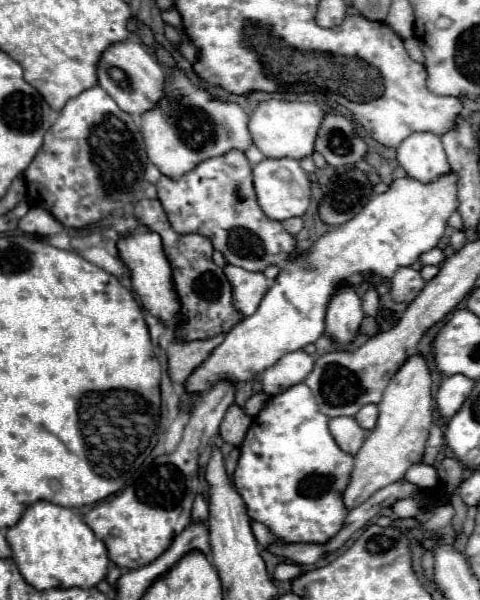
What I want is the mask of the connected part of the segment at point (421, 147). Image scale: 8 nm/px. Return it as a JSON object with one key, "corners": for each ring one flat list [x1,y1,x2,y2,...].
{"corners":[[429,131,411,133,397,147,397,161,407,171,409,177,419,179,423,183,437,179,441,173,451,171,439,137]]}

